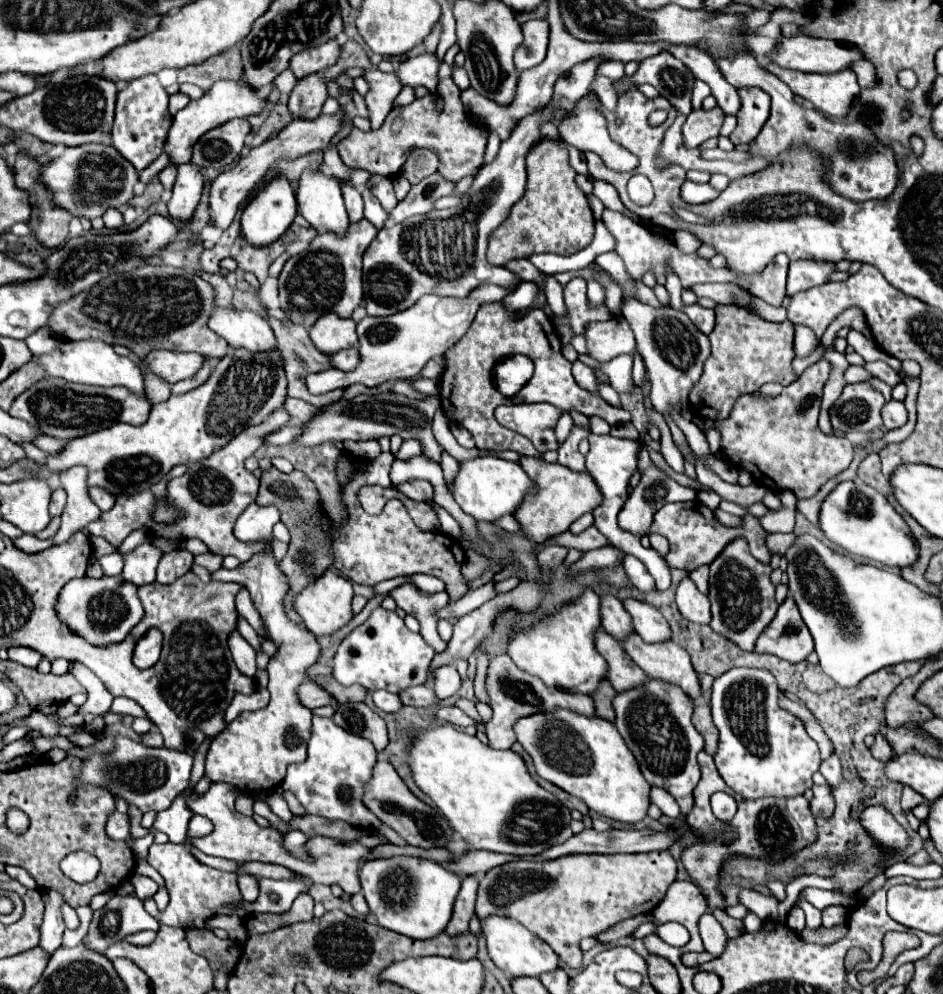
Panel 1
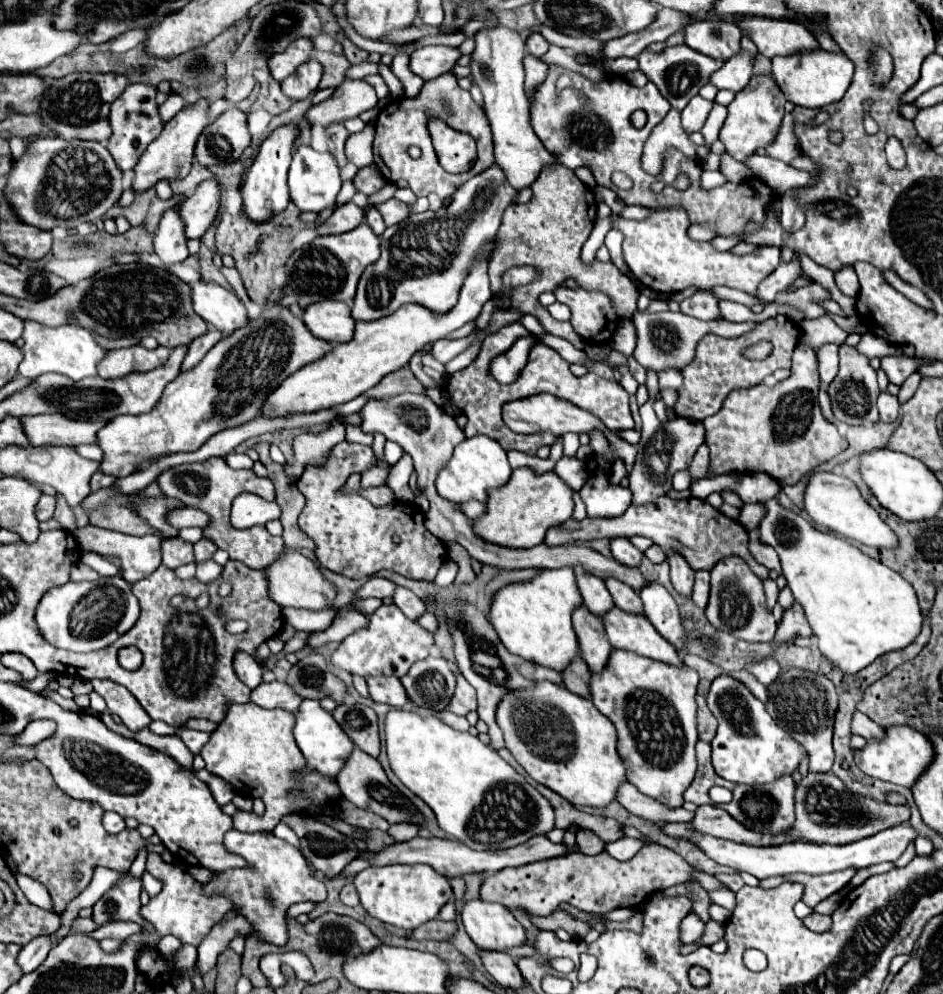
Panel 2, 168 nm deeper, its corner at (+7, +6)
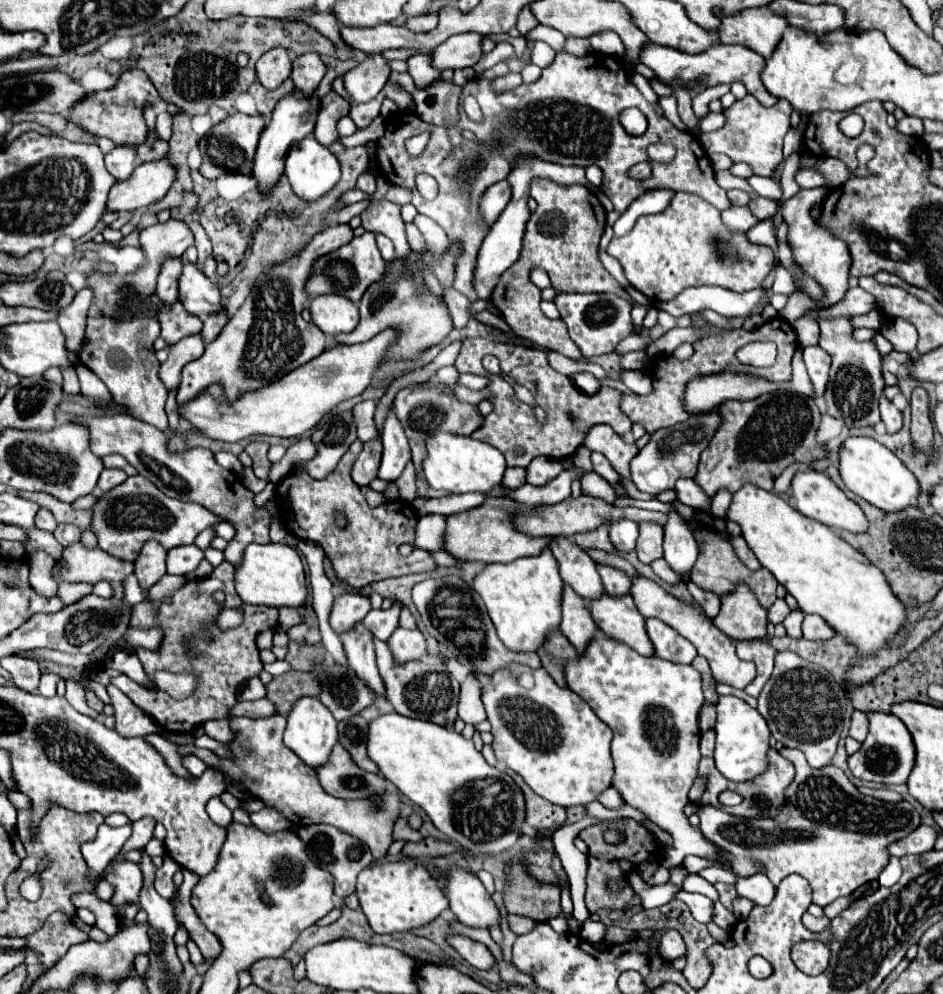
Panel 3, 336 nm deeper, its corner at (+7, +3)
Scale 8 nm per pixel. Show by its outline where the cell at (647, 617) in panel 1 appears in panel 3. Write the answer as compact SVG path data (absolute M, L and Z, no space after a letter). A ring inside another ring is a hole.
M597 563L597 571L599 571L599 575L603 579L603 587L609 595L617 597L617 595L625 595L629 591L631 579L623 571L609 567L609 565L603 565L603 563Z

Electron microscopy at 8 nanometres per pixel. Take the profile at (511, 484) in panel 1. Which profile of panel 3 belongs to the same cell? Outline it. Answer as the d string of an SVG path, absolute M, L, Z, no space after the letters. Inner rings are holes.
M437 433L425 439L427 455L423 459L423 473L427 483L433 489L445 489L455 495L459 493L489 493L501 483L501 477L507 469L501 451L493 449L489 443L477 441L467 435L455 433Z

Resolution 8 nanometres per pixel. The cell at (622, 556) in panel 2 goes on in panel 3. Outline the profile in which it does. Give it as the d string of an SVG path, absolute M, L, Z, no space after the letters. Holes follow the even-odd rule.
M631 519L613 521L613 525L609 527L609 537L617 551L633 551L637 535L639 535L637 523Z

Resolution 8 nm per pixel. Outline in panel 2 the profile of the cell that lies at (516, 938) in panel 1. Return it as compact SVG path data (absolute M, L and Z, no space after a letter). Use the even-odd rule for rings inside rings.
M469 900L461 912L463 926L481 950L507 952L527 944L525 928L501 904Z

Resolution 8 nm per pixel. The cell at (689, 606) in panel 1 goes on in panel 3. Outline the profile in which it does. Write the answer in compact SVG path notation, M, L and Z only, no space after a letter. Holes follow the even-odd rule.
M669 511L667 513L667 523L665 523L665 559L667 563L681 575L689 573L697 561L699 547L693 537L693 533L687 527L687 521L677 513Z

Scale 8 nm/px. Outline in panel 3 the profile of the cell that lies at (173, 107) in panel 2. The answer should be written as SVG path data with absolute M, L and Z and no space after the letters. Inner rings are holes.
M167 111L157 115L157 123L155 123L155 135L157 135L157 139L163 139L163 141L171 139L171 119L173 117Z

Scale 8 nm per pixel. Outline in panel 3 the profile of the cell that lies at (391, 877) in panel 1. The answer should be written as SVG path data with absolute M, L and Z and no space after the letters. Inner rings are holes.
M411 859L369 865L357 879L357 899L375 933L411 931L431 923L439 915L437 879Z

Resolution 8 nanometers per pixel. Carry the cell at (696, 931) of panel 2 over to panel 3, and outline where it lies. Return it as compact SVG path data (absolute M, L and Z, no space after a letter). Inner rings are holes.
M665 931L661 935L661 955L667 959L667 961L675 961L679 957L685 957L687 955L687 947L685 947L684 940L681 939L679 933L673 933L673 931Z

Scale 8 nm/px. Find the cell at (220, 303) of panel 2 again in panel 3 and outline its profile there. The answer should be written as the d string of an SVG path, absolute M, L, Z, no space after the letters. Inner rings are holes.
M183 259L183 271L179 275L179 301L193 315L209 315L223 309L223 299L217 285L187 259Z

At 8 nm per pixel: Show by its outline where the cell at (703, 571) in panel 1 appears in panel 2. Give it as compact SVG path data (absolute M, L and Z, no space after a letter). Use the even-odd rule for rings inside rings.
M707 570L695 572L695 586L693 586L691 598L699 608L707 606L707 600L709 600L709 572Z

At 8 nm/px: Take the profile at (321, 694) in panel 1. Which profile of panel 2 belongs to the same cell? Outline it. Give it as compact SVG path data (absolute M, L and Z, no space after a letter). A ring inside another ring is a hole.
M269 682L259 684L251 692L251 700L261 708L285 708L291 712L297 712L303 698L287 684L287 682Z

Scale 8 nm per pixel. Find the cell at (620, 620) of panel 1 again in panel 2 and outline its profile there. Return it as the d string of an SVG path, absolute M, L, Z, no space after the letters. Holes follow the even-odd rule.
M575 568L575 574L577 574L577 584L583 596L583 604L587 606L587 610L593 612L595 616L607 614L615 604L605 586L605 580L593 574L587 574L585 570L577 570L577 568Z

